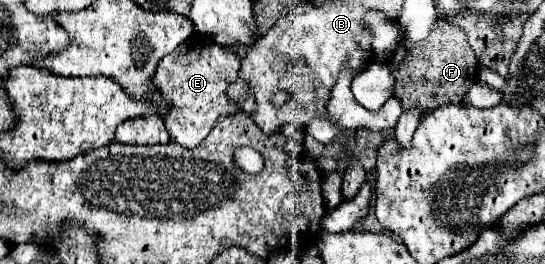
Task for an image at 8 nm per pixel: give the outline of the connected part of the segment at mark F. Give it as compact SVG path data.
M444 17L434 23L428 39L412 43L408 47L402 47L400 43L390 55L388 65L392 75L396 77L394 91L400 97L402 107L418 107L424 111L436 109L446 103L464 103L464 95L474 85L478 73L478 57L472 51L466 33Z

